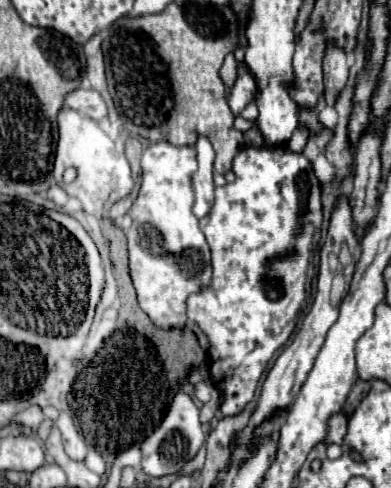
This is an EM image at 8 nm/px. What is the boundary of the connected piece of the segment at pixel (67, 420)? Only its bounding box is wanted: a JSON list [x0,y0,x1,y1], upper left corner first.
[56,411,88,461]

